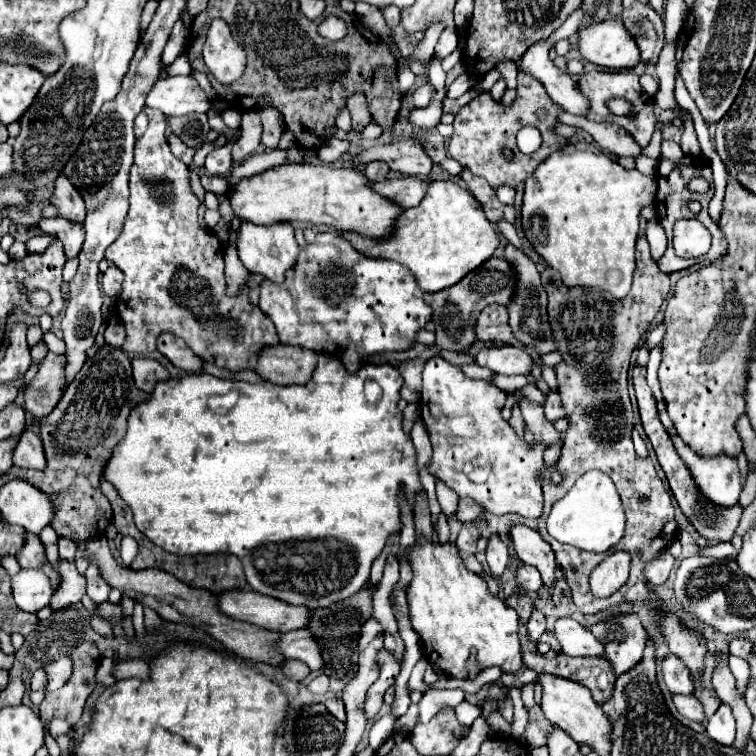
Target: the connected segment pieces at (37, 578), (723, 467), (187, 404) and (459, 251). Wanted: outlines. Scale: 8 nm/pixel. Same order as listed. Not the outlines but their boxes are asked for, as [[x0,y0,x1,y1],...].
[[12,569,54,613],[668,431,740,507],[104,355,422,607],[340,181,498,293]]

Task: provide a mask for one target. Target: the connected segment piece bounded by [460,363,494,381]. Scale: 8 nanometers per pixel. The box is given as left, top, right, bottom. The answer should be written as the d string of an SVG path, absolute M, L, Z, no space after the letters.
M464 363L464 365L460 365L460 369L462 369L468 377L472 377L472 379L486 379L486 381L490 381L490 377L494 375L494 373L490 373L488 369L482 369L482 367L476 365L476 363Z

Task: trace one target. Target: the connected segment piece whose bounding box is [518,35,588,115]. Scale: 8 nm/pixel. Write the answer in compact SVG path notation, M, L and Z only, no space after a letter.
M556 35L536 41L518 59L518 67L522 73L538 79L546 87L552 101L562 105L564 111L574 113L574 115L586 115L588 99L584 99L584 95L580 95L576 81L566 71L558 69L548 55L554 43L556 43Z

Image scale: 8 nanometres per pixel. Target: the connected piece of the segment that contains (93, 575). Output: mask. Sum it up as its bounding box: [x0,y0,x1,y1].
[86,565,110,603]

